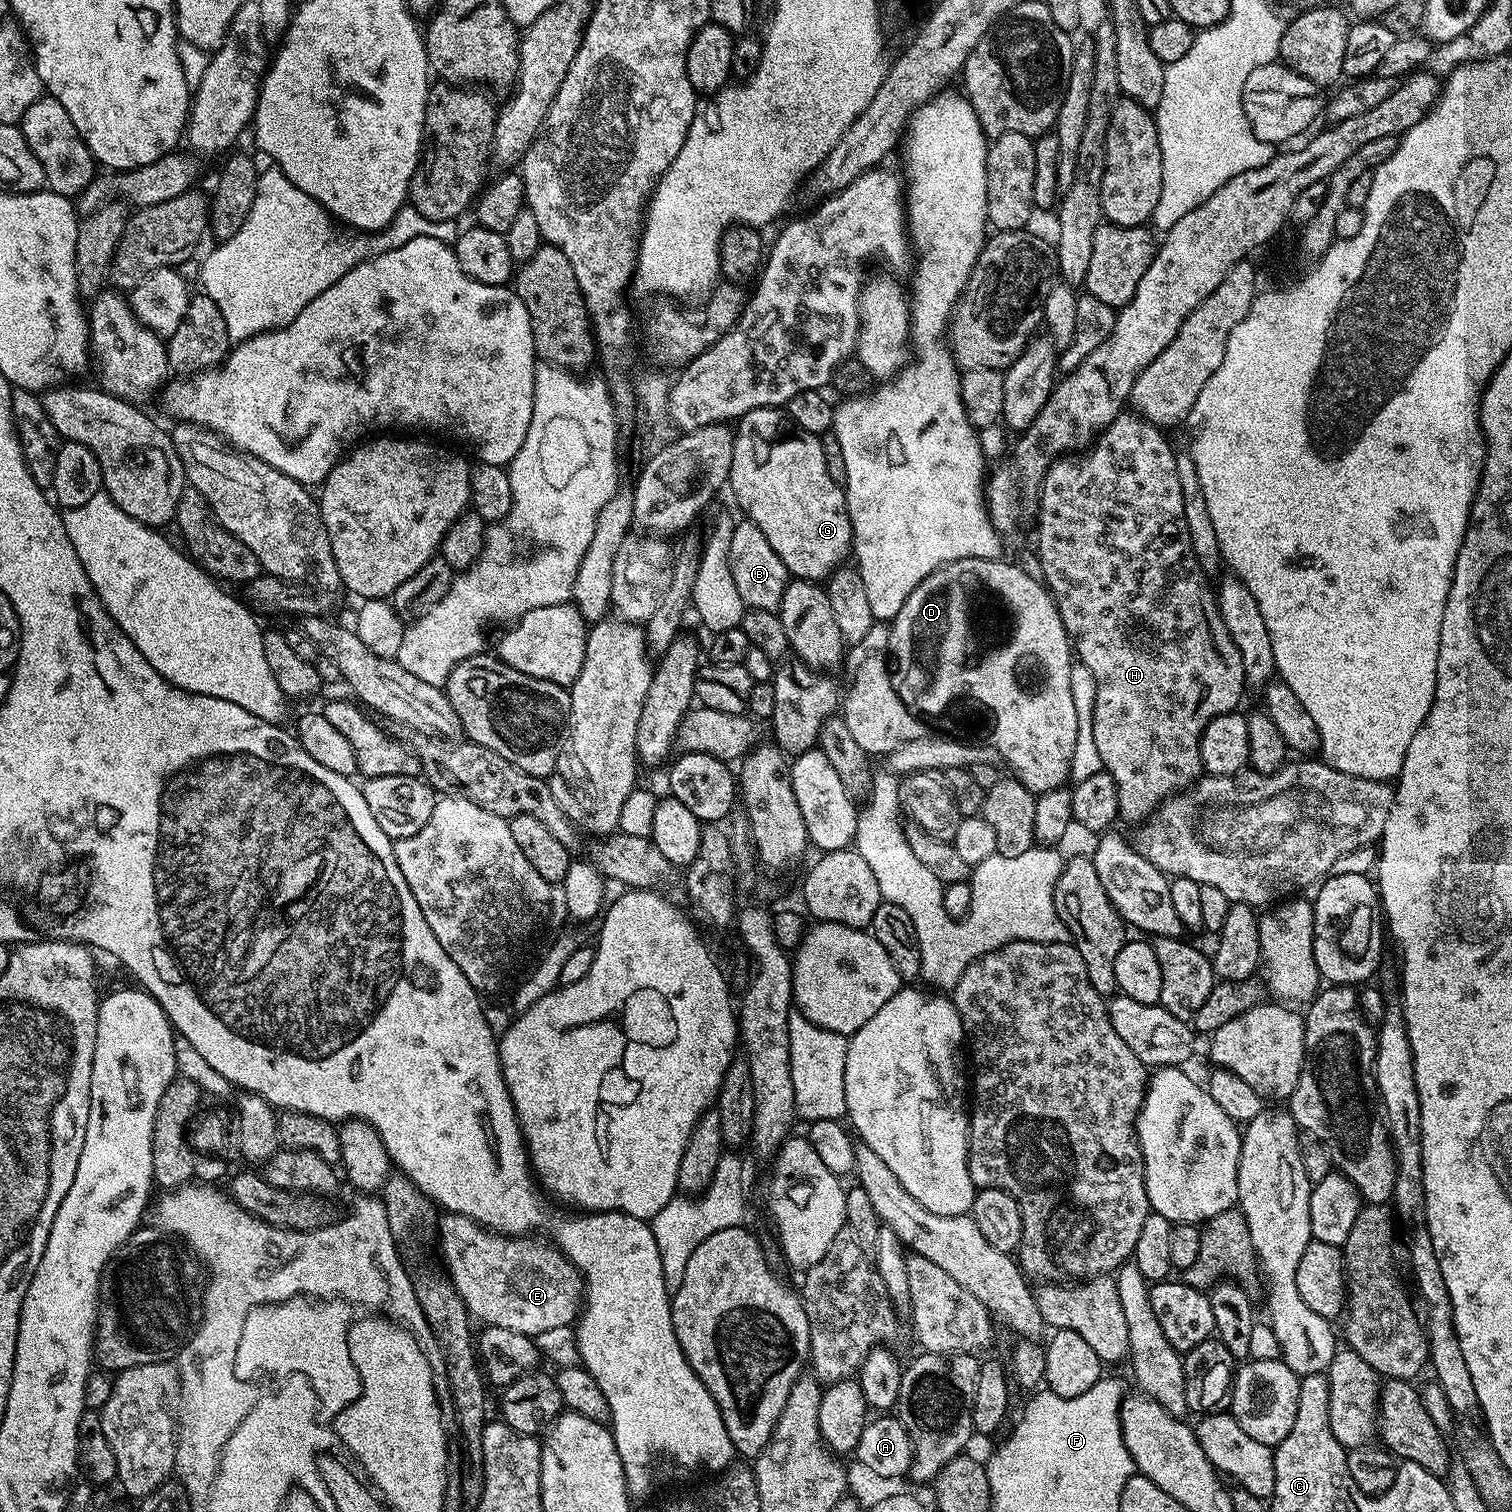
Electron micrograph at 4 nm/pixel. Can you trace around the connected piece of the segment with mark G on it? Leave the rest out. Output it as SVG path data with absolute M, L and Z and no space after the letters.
M755 408L740 417L734 428L734 458L728 484L740 503L743 515L753 520L766 534L774 554L782 558L786 570L797 580L827 581L849 559L852 550L852 527L844 489L826 470L826 454L819 436L802 430L780 408Z

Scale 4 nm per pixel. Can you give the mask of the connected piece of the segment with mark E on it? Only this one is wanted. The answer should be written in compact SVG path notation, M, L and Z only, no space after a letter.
M449 1212L439 1217L439 1232L440 1248L444 1251L443 1267L462 1302L468 1308L469 1317L477 1321L480 1319L481 1325L514 1330L518 1334L535 1338L542 1334L542 1330L554 1330L554 1326L567 1328L579 1317L584 1294L584 1282L580 1271L551 1243L543 1239L532 1240L536 1238L506 1236L493 1232L457 1212Z

